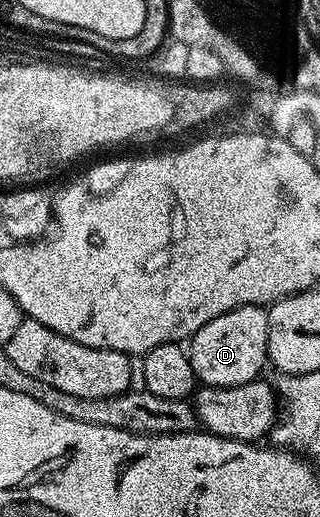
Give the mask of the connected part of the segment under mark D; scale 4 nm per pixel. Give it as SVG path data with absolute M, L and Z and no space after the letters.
M264 307L230 309L202 325L187 340L188 360L205 387L237 387L255 383L268 363L268 312Z

